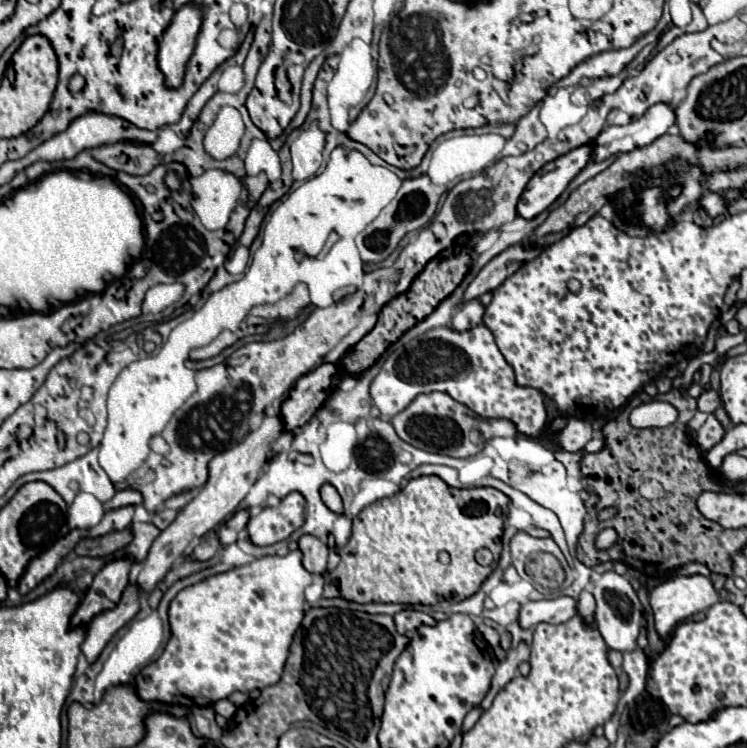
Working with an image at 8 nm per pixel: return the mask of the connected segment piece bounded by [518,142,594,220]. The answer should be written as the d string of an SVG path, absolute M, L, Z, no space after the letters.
M594 142L578 146L568 154L556 158L556 162L548 162L534 176L532 182L524 188L524 194L518 202L518 214L526 220L544 212L570 184L570 180L590 162L594 150Z

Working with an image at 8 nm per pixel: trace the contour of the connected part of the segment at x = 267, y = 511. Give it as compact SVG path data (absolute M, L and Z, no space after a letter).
M292 492L276 508L264 508L248 522L248 538L258 546L286 540L304 524L306 500L300 492Z

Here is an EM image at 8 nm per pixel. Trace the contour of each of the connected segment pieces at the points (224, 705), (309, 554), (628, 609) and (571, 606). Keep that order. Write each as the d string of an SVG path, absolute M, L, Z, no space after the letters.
M218 700L218 702L213 705L213 708L216 713L223 713L226 719L230 719L236 714L236 706L234 706L232 702L228 702L228 700Z
M304 534L298 540L298 544L304 554L304 560L302 560L304 568L312 574L322 574L326 570L326 562L328 562L328 546L310 534Z
M608 570L592 582L592 594L596 598L596 614L594 614L596 626L608 648L614 648L618 652L628 652L638 648L636 638L642 626L642 604L628 576L620 576L614 570Z
M558 596L558 598L546 598L538 602L526 602L520 608L518 624L520 628L534 628L542 622L548 624L562 624L576 616L576 600L568 596Z

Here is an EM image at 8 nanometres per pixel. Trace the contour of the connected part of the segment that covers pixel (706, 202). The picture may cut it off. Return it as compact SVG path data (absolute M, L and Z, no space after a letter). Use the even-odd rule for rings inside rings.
M708 192L708 194L704 194L704 198L700 198L700 206L702 206L712 218L718 216L718 214L724 214L724 212L726 212L726 202L724 202L722 196L716 194L716 192Z

